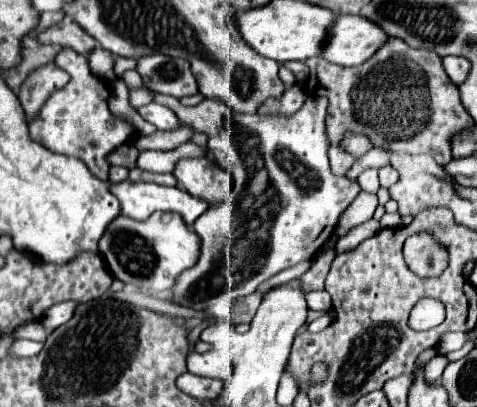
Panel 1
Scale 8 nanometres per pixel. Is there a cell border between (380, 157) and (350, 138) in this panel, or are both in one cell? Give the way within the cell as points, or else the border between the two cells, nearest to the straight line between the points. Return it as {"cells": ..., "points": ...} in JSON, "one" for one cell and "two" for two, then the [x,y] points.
{"cells":"two","points":[[356,161],[358,160],[358,158],[361,158],[365,153],[368,153],[372,148]]}

